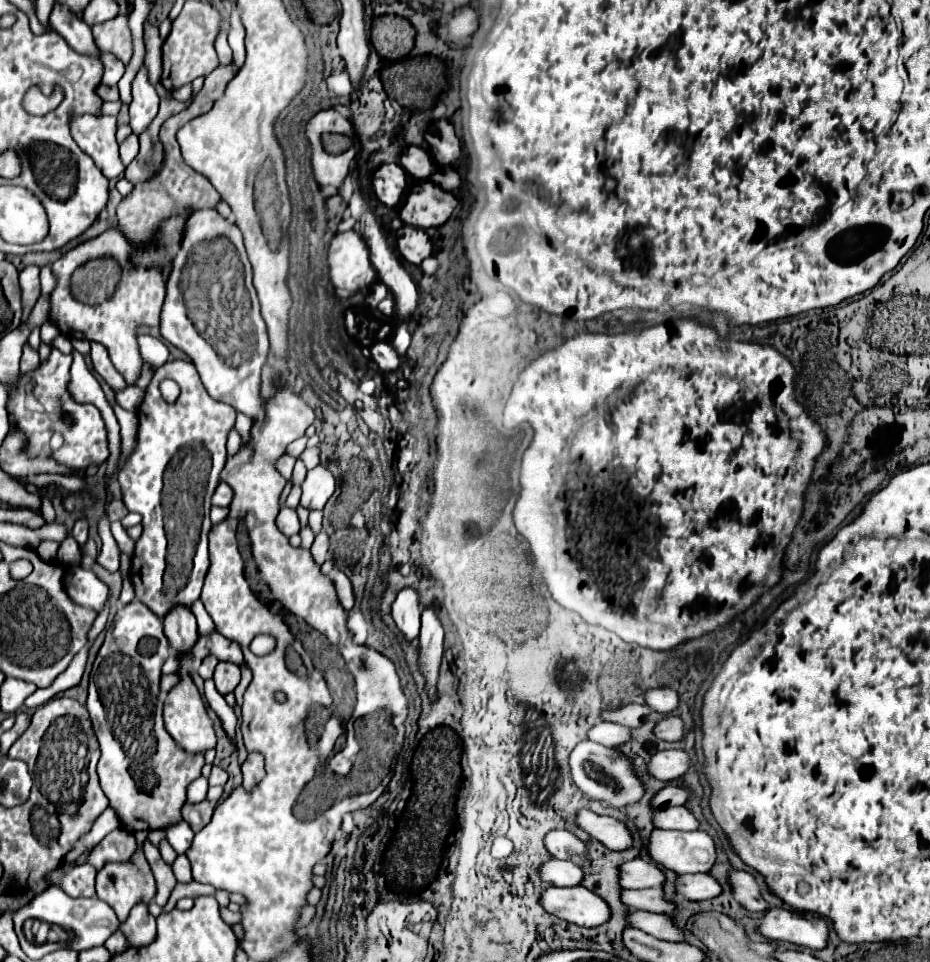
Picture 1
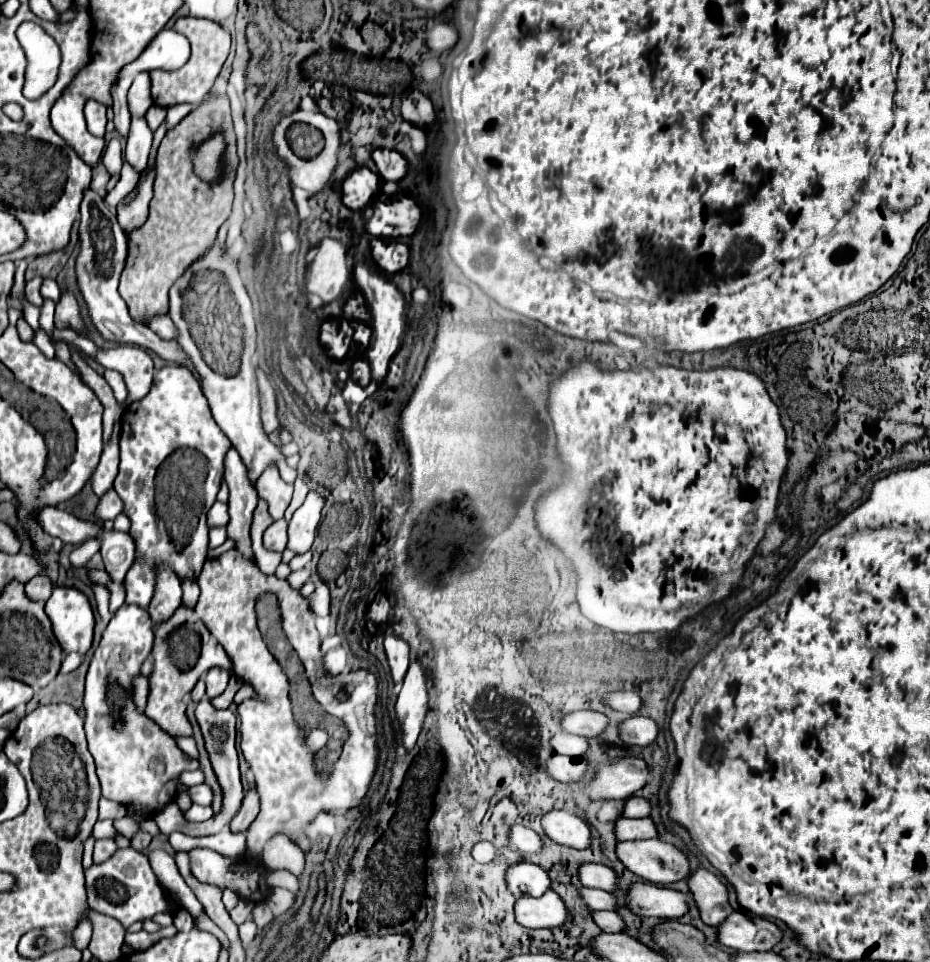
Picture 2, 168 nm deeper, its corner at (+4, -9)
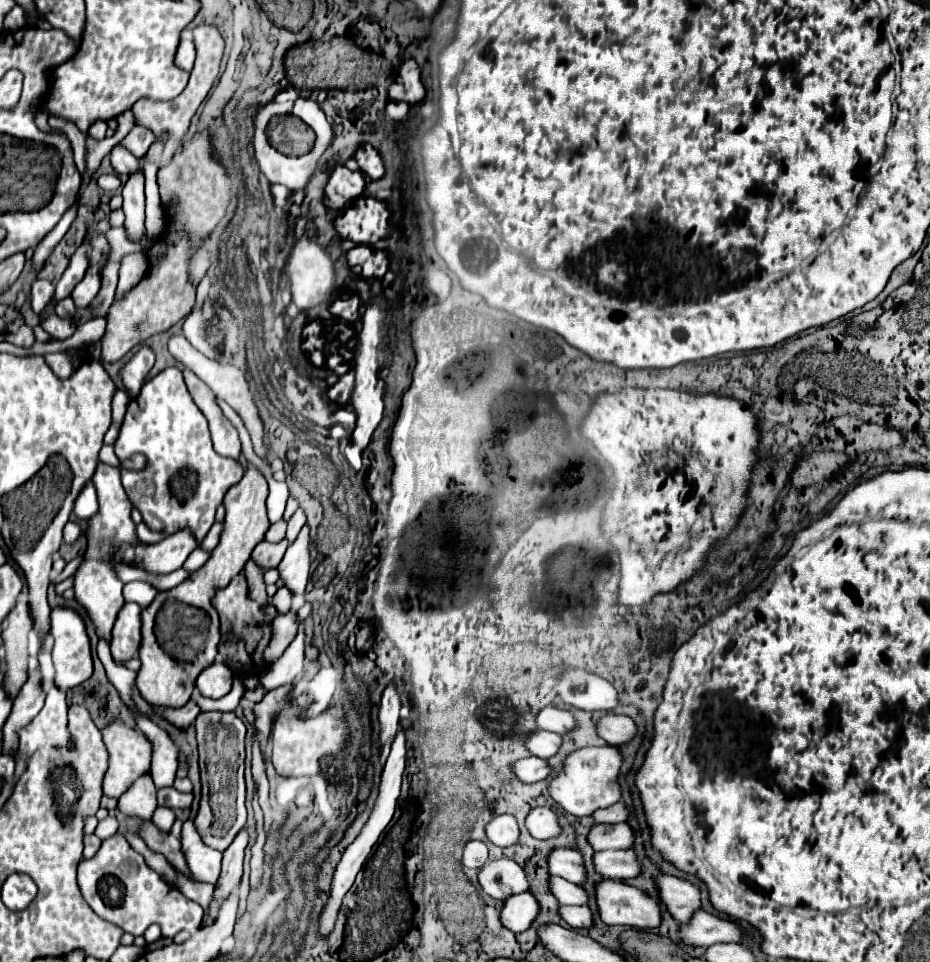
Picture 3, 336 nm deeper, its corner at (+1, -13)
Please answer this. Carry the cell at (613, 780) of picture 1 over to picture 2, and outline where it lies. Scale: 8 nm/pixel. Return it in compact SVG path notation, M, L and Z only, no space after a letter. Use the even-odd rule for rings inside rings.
M552 755L546 761L546 773L556 781L572 783L572 781L582 779L586 765L588 763L584 759L568 759L568 757L562 757L562 755Z

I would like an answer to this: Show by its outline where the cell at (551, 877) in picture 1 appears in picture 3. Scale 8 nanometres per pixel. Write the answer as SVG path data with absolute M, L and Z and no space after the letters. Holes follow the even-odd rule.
M495 859L485 863L479 871L479 883L487 895L501 901L507 899L507 895L529 891L527 873L511 859Z

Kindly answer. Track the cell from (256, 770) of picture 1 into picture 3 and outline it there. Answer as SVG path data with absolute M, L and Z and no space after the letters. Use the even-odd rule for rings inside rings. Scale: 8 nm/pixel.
M243 827L235 841L223 851L223 867L221 867L221 879L219 887L215 887L213 903L211 903L211 917L217 917L217 907L223 897L227 897L241 881L243 875L243 857L245 857L245 847L249 845L249 833Z

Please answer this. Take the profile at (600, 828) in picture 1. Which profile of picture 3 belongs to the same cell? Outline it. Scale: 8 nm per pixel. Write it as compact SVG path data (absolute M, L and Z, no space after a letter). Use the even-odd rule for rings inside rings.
M535 807L527 815L527 829L535 839L551 839L561 835L561 825L557 815L549 807Z

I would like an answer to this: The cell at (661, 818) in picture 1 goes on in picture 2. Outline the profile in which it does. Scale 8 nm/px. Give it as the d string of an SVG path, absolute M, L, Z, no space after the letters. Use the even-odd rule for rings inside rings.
M618 817L616 819L616 841L632 841L632 839L650 839L656 837L656 827L654 823L644 817L644 819L626 819Z

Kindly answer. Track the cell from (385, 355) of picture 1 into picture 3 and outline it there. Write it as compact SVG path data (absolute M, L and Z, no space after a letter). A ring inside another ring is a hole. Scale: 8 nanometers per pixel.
M351 369L343 377L339 377L339 381L327 391L327 397L337 405L347 405L351 399L353 387L355 387L355 371Z

